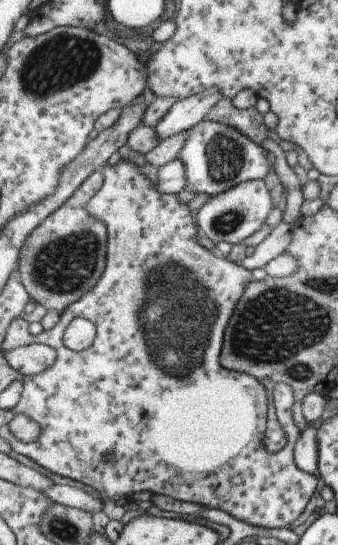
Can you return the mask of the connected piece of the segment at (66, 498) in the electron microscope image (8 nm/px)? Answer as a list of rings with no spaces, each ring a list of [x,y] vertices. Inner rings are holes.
[[[54,484],[52,488],[44,492],[54,503],[86,511],[93,515],[102,512],[104,508],[102,497],[96,498],[96,496],[74,486]]]

